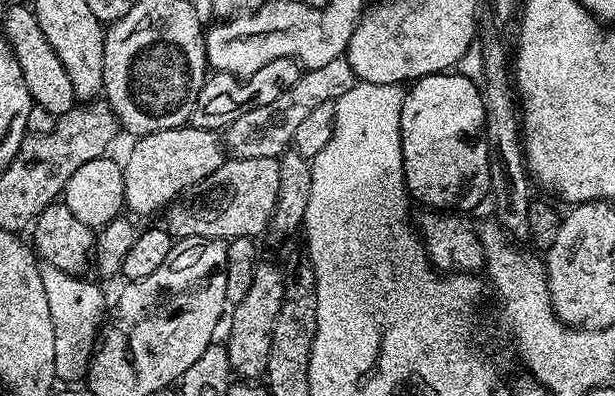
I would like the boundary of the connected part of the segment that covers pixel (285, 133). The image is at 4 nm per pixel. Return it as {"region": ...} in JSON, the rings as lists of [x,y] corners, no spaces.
{"region":[[[338,56],[325,66],[303,71],[295,84],[280,98],[268,102],[268,106],[260,106],[256,110],[248,110],[235,116],[225,125],[224,148],[234,158],[277,158],[293,145],[293,135],[300,122],[311,114],[312,110],[322,102],[340,99],[356,83],[352,66],[345,56]]]}

